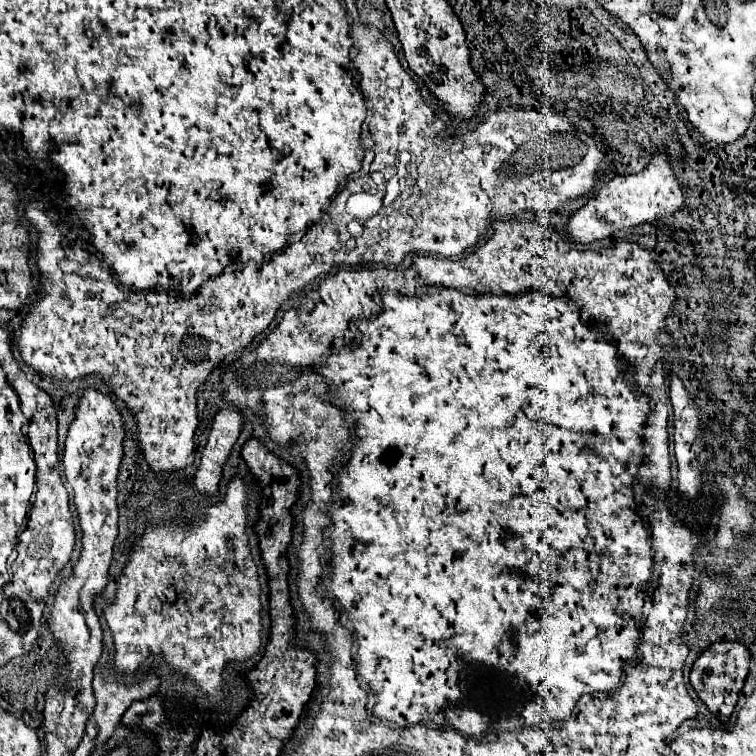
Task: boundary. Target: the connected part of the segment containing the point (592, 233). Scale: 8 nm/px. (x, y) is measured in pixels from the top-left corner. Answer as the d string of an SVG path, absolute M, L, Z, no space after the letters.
M656 153L650 161L648 169L636 175L622 175L608 181L594 199L590 199L582 209L578 209L568 221L568 233L576 243L592 243L598 239L606 239L612 233L628 227L636 227L640 223L656 221L658 217L672 215L684 203L684 187L672 175L672 167L668 163L666 153Z

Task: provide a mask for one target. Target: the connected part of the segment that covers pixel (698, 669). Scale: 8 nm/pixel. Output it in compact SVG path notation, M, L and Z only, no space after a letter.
M720 641L712 643L692 665L690 673L690 685L698 693L698 697L706 703L710 713L714 713L722 723L728 721L732 715L740 689L744 685L744 679L748 675L748 663L750 663L750 651L738 641Z

